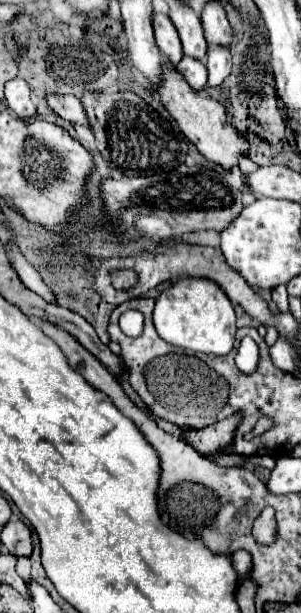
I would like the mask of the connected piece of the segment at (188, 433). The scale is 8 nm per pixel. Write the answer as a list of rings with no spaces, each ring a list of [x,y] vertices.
[[[233,414],[231,418],[219,420],[211,426],[205,426],[203,430],[185,430],[185,442],[193,446],[199,454],[205,456],[215,456],[215,454],[225,454],[227,448],[233,442],[233,434],[239,426],[241,414]]]

